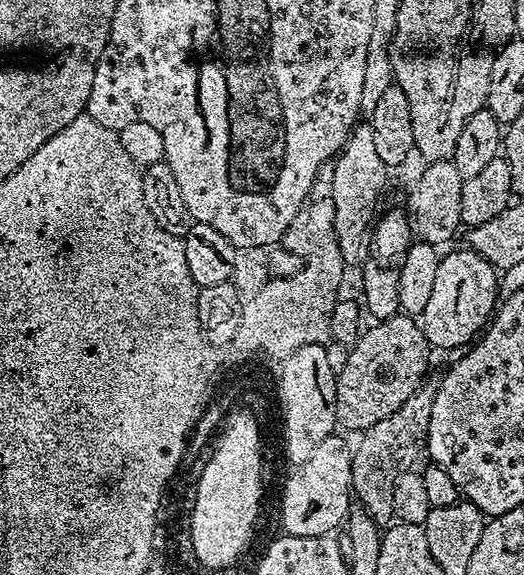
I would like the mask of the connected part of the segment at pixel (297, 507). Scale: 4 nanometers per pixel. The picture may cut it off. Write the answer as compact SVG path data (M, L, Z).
M333 434L313 450L309 462L292 467L291 477L283 484L283 501L279 512L283 515L282 531L288 536L326 536L346 521L352 507L351 455L352 445Z

